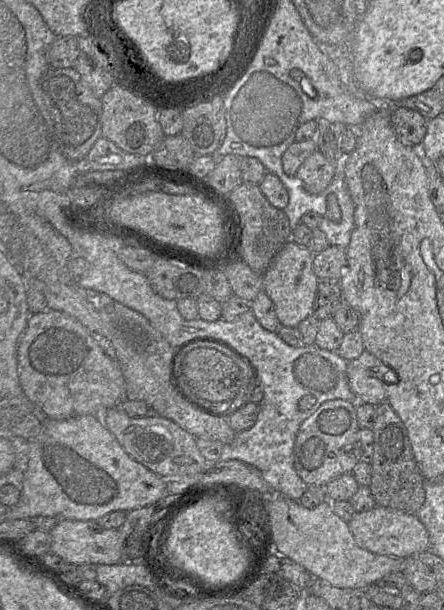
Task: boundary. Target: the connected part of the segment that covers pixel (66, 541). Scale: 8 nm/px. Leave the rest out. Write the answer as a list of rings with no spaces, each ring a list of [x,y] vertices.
[[[58,519],[49,532],[51,537],[50,552],[58,555],[69,564],[114,565],[124,561],[124,546],[119,529],[105,529],[96,521]]]

